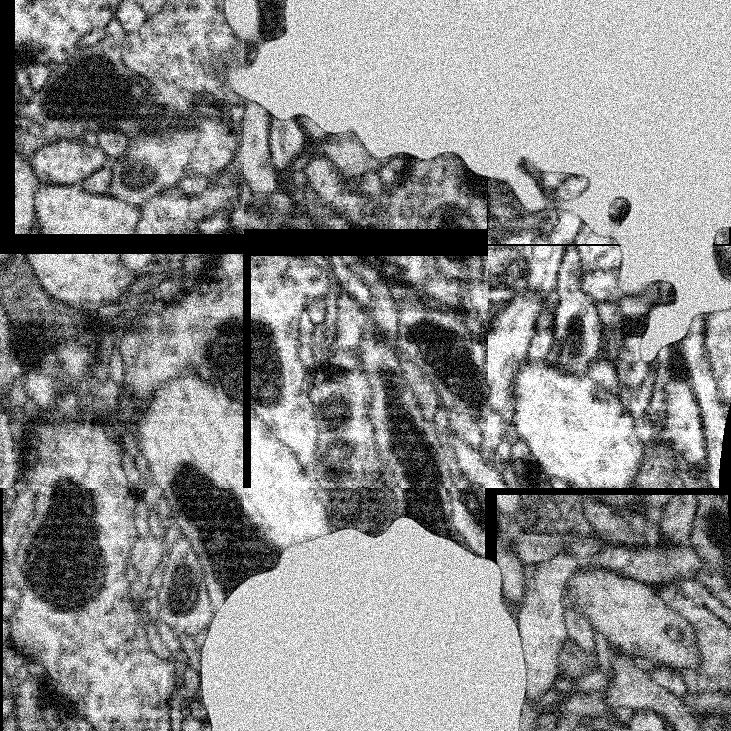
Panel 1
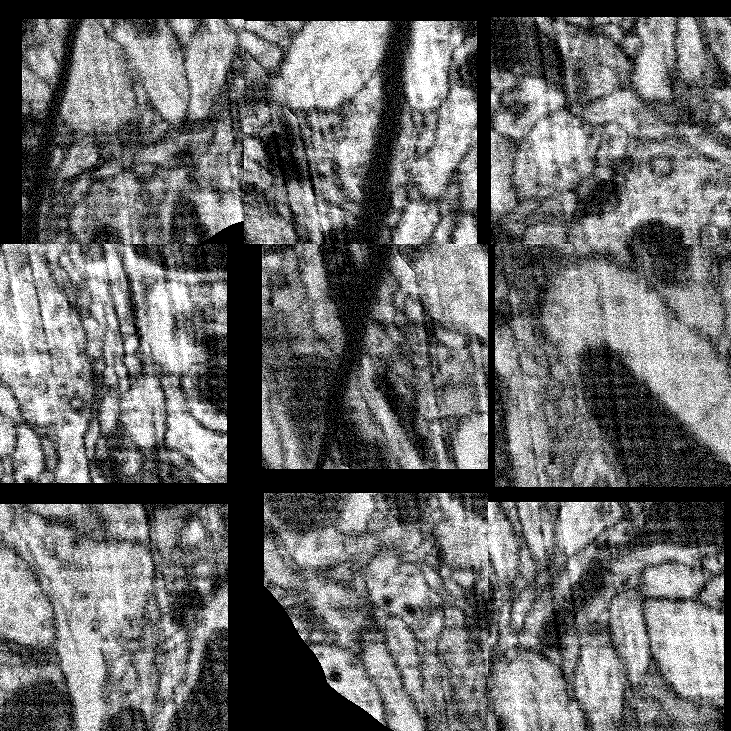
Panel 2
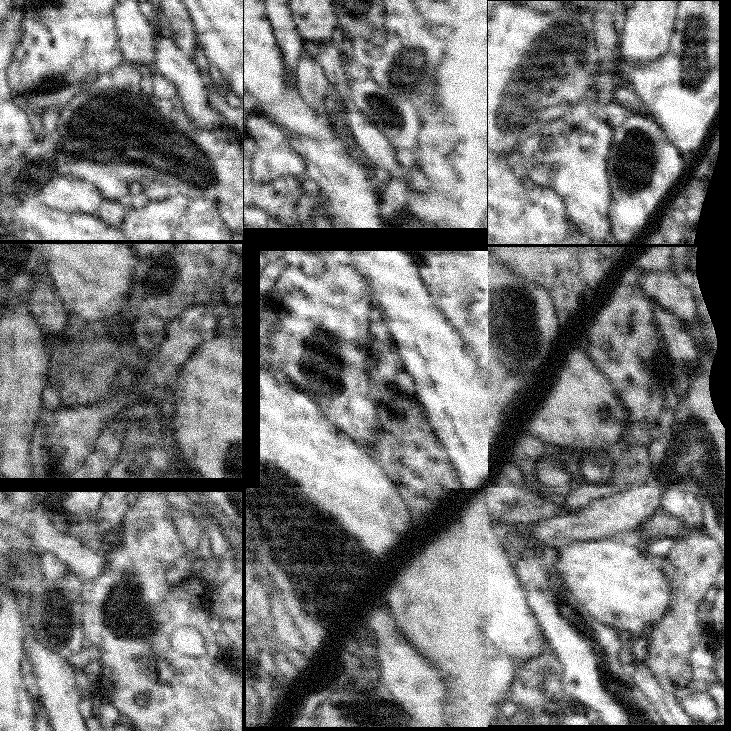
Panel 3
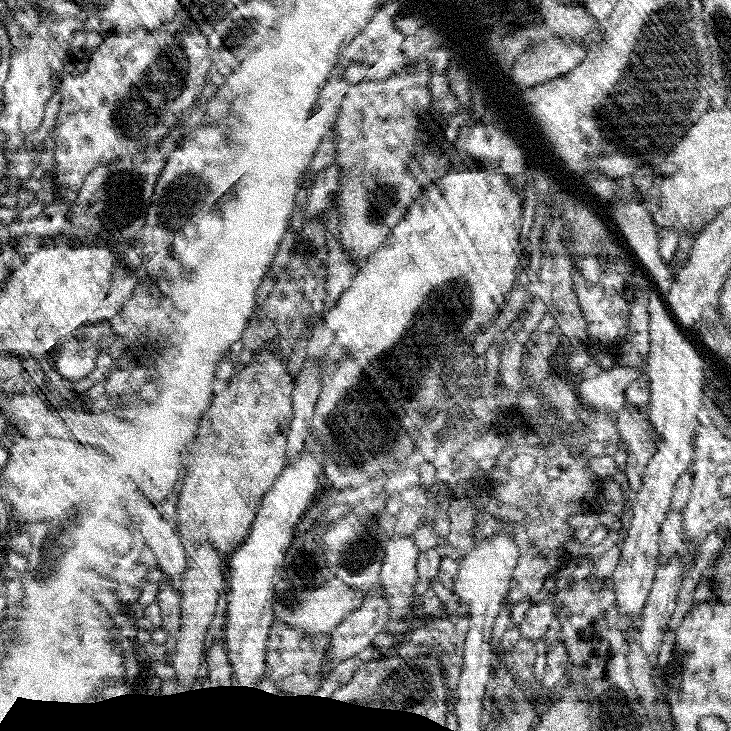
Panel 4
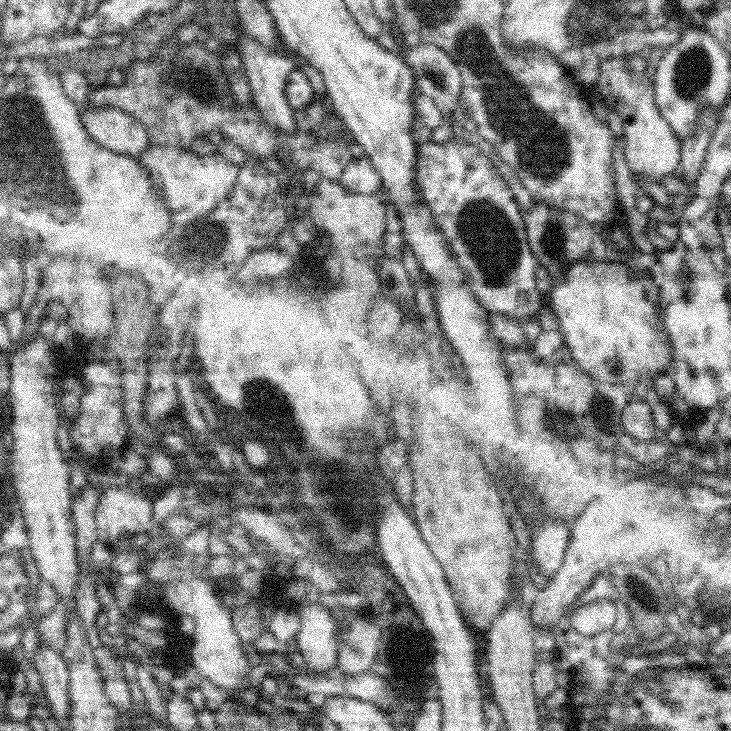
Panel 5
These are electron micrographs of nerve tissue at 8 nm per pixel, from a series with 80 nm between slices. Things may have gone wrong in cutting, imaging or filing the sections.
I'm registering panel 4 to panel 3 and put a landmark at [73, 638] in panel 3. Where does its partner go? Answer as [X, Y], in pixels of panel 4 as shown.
[633, 451]

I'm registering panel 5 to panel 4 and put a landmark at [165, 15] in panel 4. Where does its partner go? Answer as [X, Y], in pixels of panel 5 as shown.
[507, 54]

